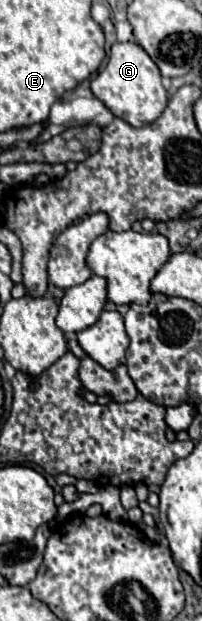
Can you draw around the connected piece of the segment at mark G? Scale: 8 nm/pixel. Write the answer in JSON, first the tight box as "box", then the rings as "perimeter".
{"box":[90,42,168,126],"perimeter":[[[116,42],[110,50],[110,58],[104,70],[100,70],[92,82],[90,88],[96,98],[100,98],[108,110],[126,120],[132,126],[142,126],[154,122],[168,104],[168,94],[162,86],[162,76],[154,60],[144,52],[144,48],[136,42]]]}

